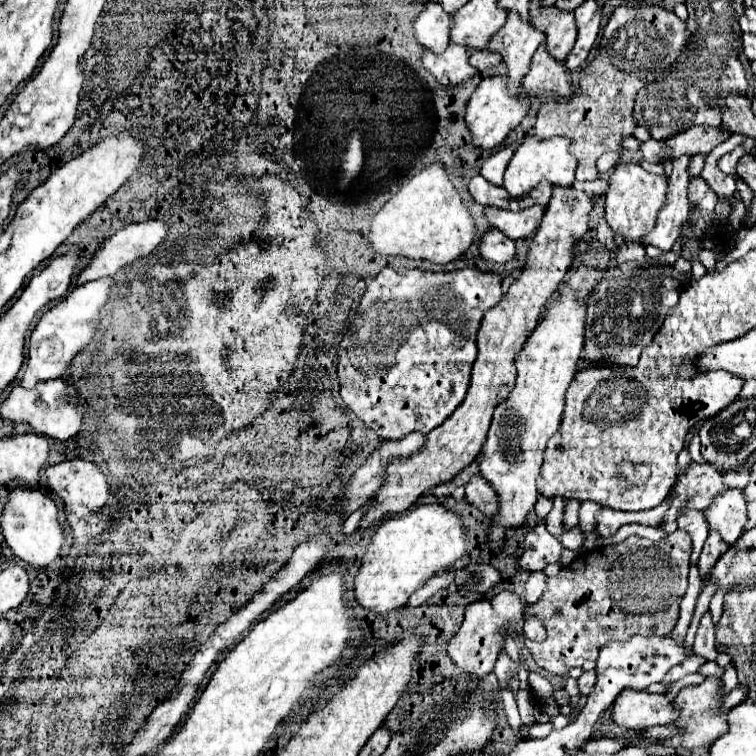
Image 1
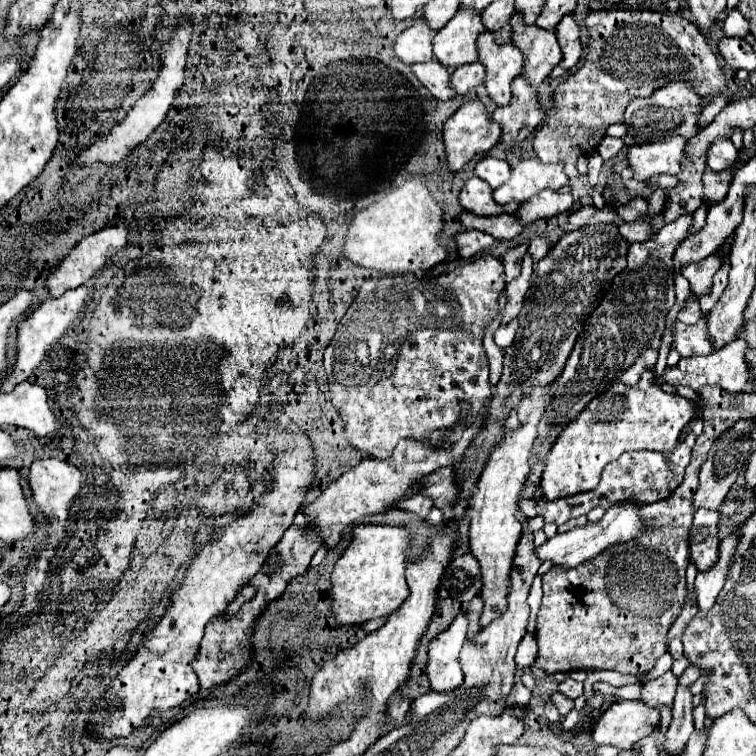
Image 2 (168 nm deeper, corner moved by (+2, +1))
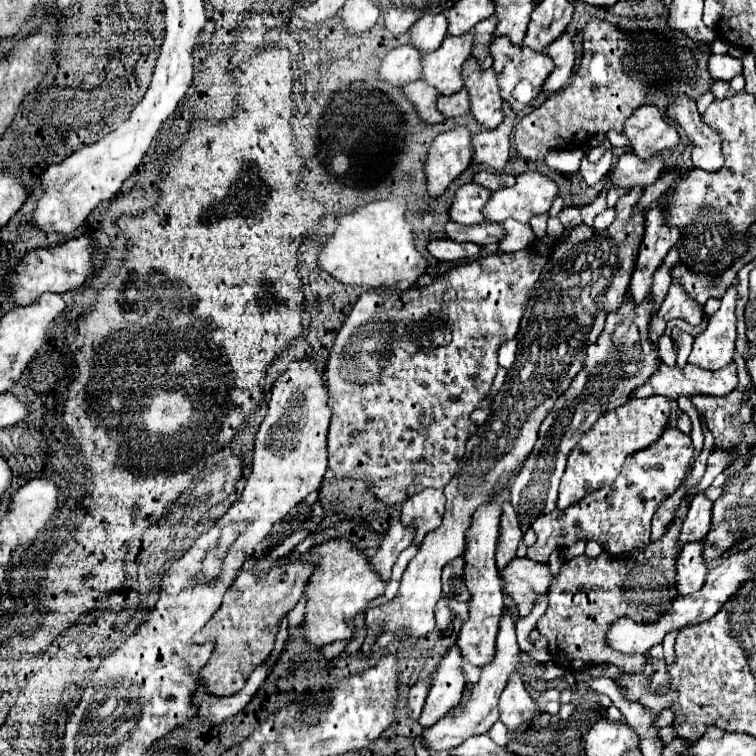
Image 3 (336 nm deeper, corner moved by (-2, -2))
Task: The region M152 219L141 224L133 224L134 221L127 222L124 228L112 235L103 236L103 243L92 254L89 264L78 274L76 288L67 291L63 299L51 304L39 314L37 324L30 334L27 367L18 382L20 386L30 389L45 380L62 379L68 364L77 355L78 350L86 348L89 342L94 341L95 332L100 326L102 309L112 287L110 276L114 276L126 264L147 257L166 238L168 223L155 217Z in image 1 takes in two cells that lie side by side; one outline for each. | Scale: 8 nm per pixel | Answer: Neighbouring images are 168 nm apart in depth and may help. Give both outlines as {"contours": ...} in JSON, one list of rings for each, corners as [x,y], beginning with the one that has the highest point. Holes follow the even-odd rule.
{"contours":[[[[152,217],[152,219],[149,222],[141,222],[141,224],[133,224],[134,221],[127,222],[124,228],[117,232],[115,231],[112,235],[103,236],[103,243],[92,254],[93,256],[91,256],[89,264],[78,274],[76,285],[80,286],[92,280],[114,276],[126,264],[138,261],[138,259],[144,259],[149,253],[155,251],[166,238],[169,225],[166,221],[159,220],[158,218]]],[[[110,277],[86,282],[67,291],[63,299],[51,304],[39,314],[37,324],[30,334],[27,367],[18,382],[20,386],[30,389],[45,380],[62,379],[68,364],[77,355],[78,350],[86,348],[89,342],[94,341],[110,287],[112,287]]]]}

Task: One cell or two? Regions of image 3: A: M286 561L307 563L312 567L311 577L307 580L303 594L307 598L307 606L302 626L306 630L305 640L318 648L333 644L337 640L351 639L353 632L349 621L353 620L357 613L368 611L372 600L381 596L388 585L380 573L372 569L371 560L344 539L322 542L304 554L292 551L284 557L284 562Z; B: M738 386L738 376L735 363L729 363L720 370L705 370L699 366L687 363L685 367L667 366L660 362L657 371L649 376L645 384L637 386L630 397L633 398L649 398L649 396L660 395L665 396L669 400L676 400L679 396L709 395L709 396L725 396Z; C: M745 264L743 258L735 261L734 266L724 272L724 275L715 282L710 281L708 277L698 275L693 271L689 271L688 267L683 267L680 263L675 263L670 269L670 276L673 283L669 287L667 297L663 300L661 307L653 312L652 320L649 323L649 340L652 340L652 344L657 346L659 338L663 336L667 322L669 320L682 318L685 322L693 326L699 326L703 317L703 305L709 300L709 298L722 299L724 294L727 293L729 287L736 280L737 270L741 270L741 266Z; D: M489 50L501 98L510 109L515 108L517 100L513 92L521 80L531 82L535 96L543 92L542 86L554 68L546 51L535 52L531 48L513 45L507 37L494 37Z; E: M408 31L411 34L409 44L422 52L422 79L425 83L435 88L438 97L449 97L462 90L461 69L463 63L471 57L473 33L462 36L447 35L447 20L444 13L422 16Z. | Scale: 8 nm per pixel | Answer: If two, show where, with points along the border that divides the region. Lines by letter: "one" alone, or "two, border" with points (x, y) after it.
A: one
B: one
C: two, border (673, 282), (677, 282), (702, 306)
D: one
E: two, border (446, 34), (442, 42), (435, 49), (422, 55)

